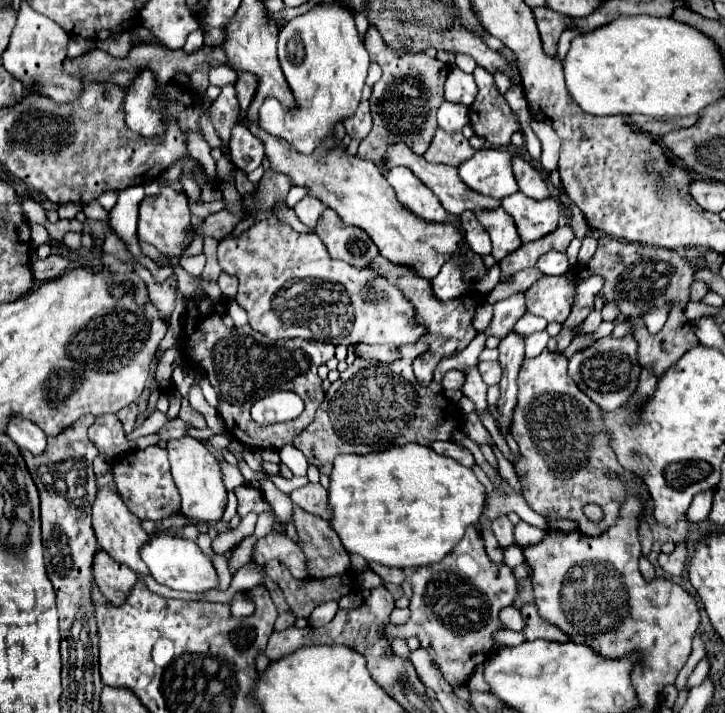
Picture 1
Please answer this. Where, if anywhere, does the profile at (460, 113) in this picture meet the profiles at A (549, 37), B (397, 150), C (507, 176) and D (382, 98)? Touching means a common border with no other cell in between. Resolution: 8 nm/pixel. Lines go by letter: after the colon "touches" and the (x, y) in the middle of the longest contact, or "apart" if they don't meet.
A: apart
B: apart
C: apart
D: touches (439, 107)

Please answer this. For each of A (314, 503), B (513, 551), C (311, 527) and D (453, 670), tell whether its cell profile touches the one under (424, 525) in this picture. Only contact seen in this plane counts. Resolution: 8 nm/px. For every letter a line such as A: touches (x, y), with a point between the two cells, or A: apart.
A: touches (330, 507)
B: apart
C: touches (339, 538)
D: touches (448, 553)

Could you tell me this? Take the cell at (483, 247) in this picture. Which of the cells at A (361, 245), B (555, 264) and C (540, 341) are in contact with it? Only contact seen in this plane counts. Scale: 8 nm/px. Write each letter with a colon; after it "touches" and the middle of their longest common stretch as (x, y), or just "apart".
A: apart
B: apart
C: apart

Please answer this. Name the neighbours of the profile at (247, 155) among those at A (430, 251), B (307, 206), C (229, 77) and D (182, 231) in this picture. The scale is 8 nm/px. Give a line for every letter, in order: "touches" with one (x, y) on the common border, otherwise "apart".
A: touches (259, 139)
B: apart
C: apart
D: apart

